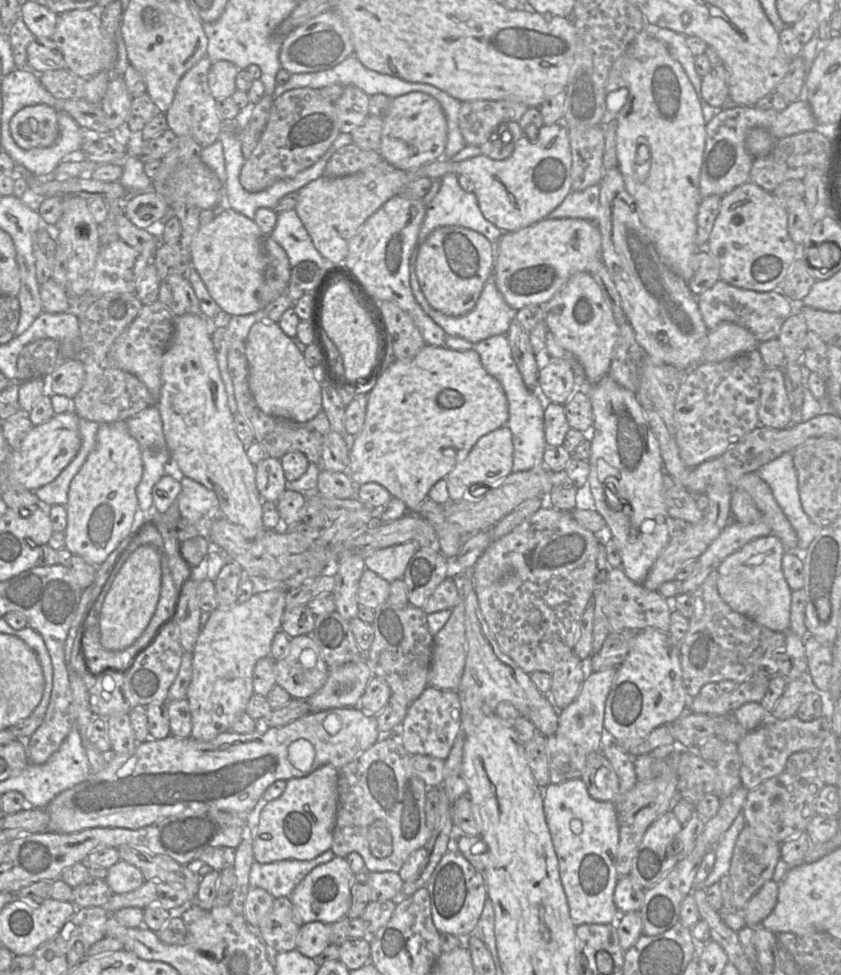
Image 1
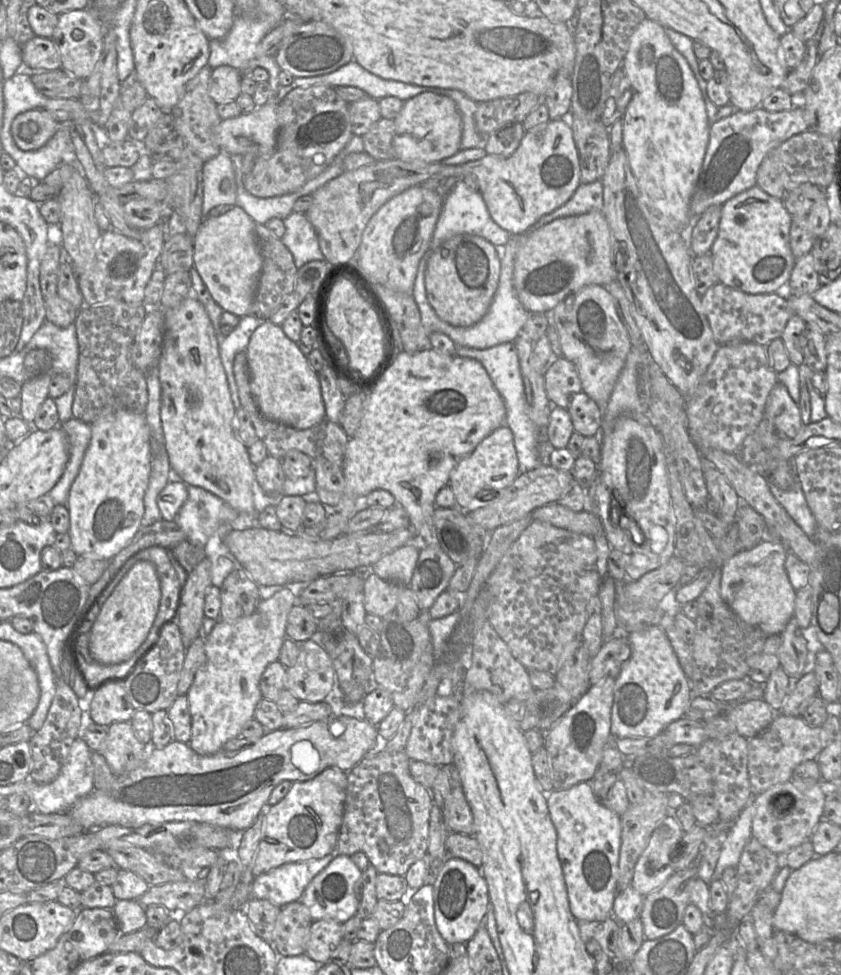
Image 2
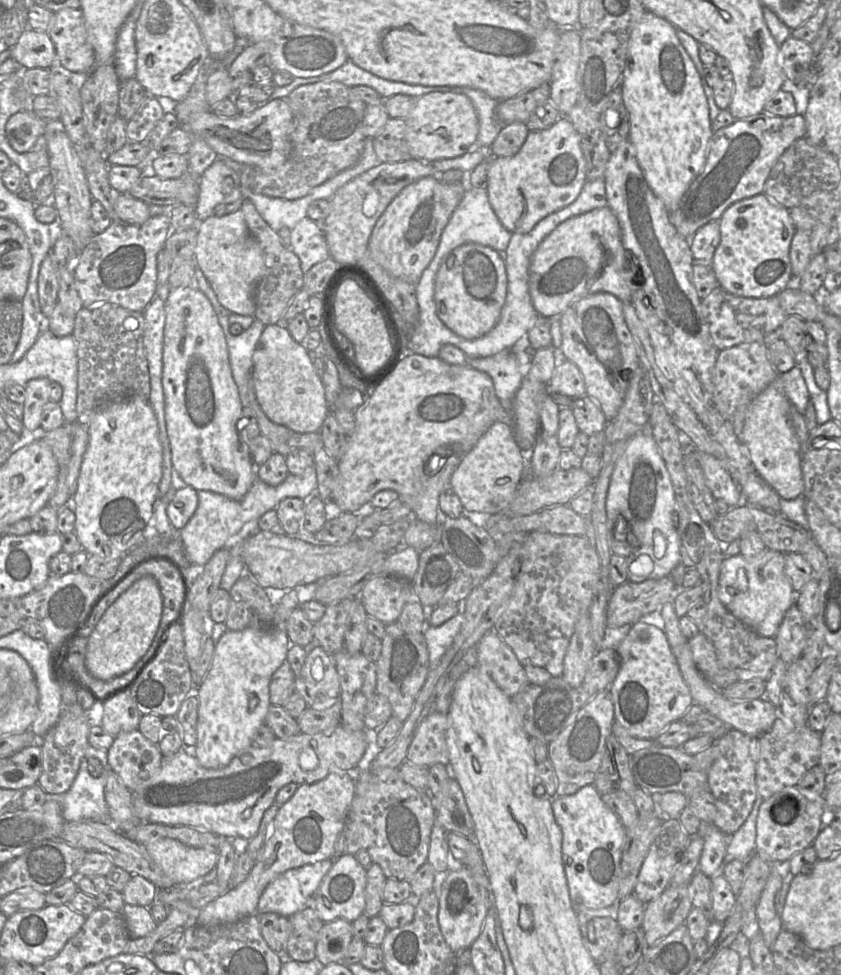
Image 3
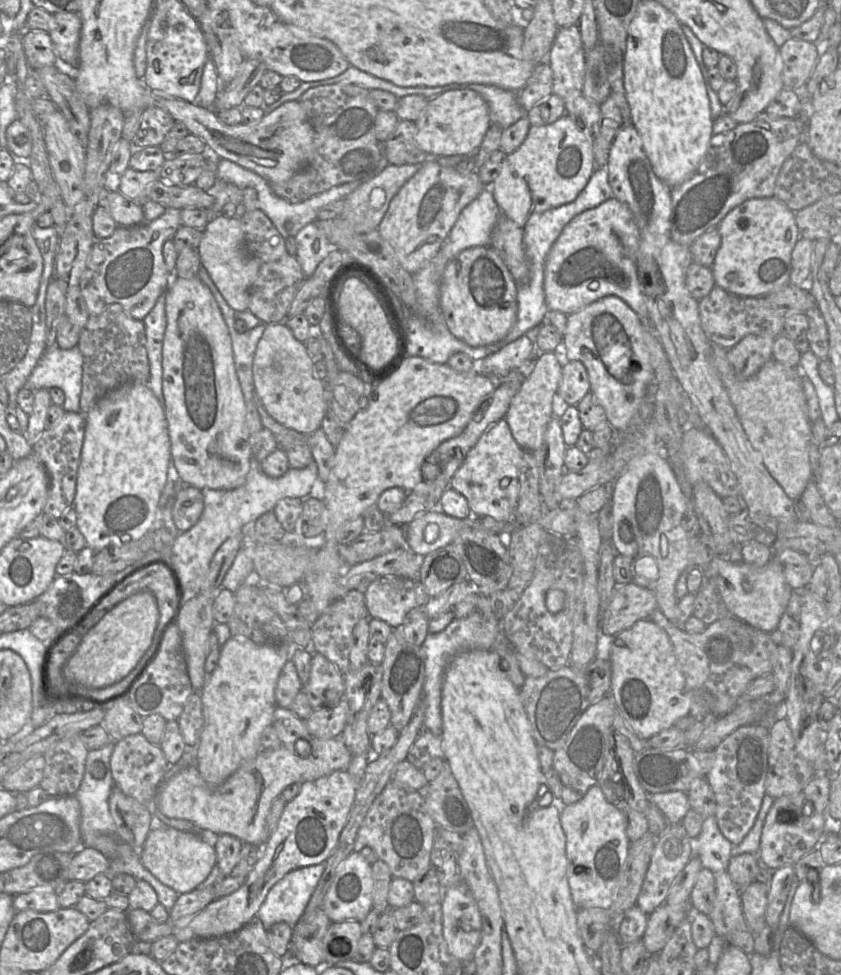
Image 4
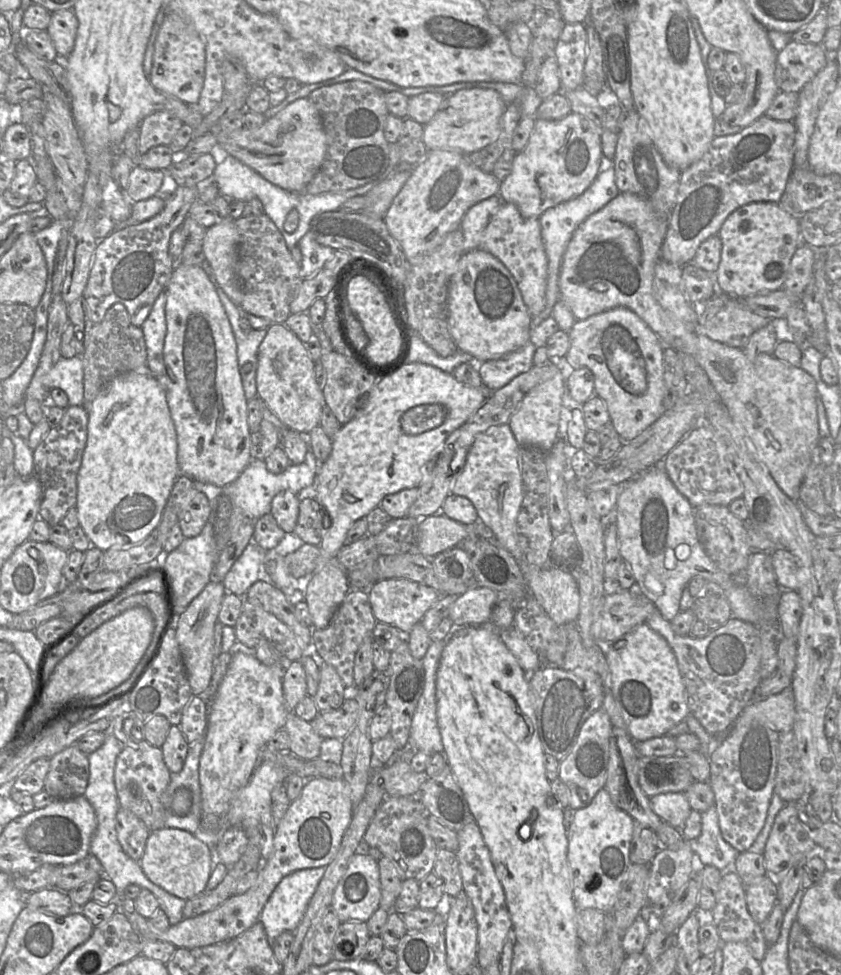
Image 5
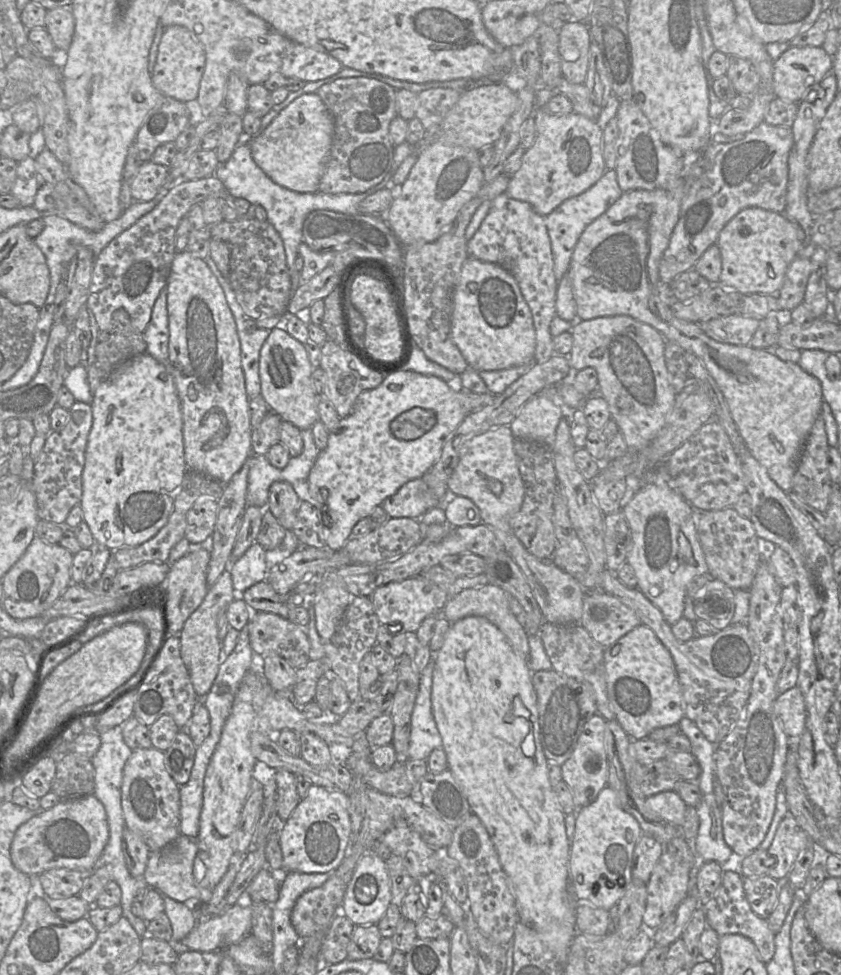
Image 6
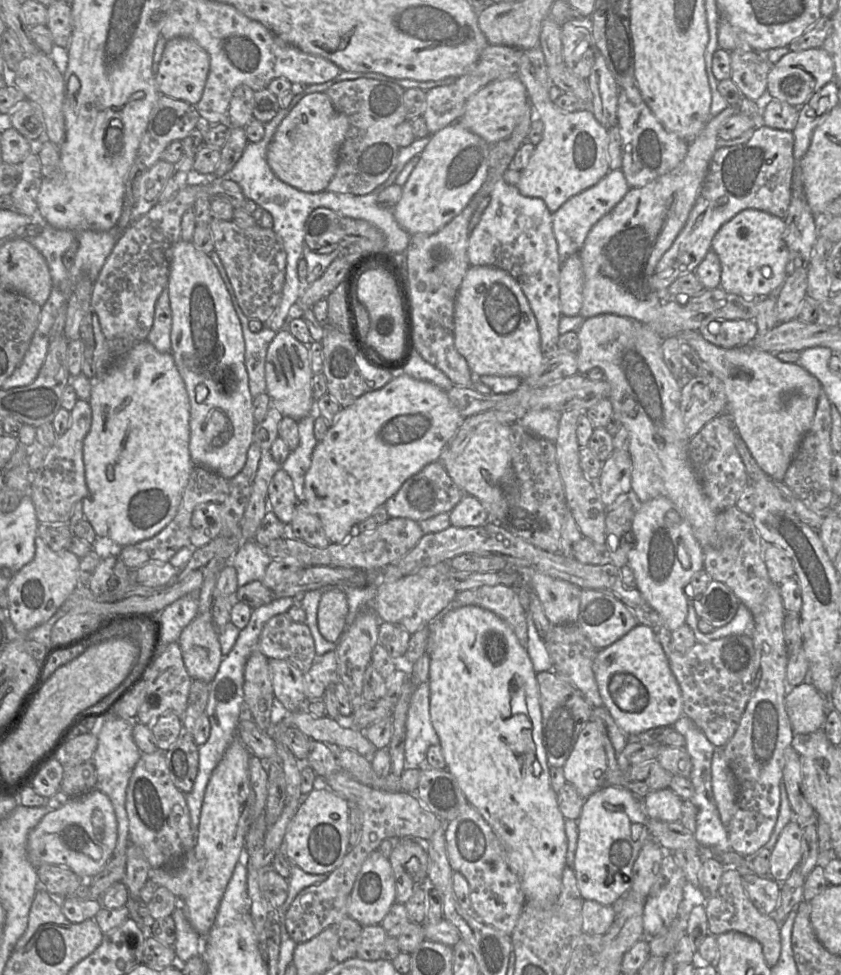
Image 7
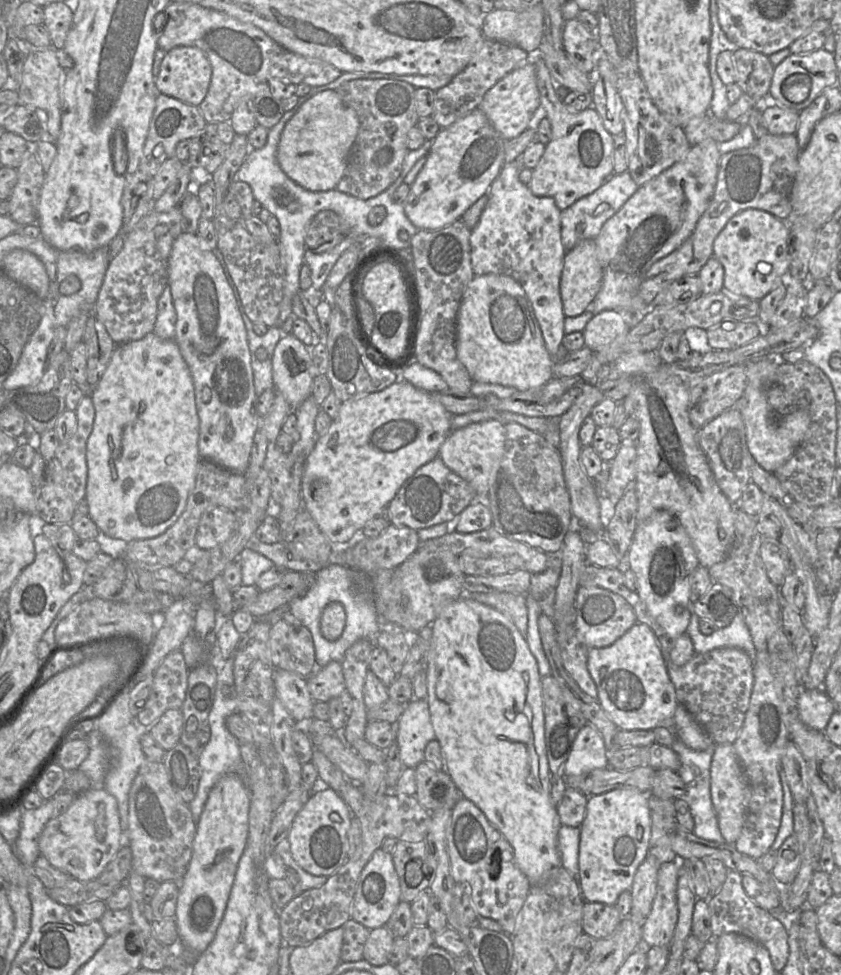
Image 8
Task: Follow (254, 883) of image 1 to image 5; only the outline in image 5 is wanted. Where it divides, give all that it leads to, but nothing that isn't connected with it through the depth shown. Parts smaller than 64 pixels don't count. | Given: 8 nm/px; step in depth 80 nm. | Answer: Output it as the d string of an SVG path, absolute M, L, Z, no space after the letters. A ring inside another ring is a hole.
M325 867L297 870L285 876L275 887L262 909L259 920L264 927L271 948L281 933L296 930L324 872Z

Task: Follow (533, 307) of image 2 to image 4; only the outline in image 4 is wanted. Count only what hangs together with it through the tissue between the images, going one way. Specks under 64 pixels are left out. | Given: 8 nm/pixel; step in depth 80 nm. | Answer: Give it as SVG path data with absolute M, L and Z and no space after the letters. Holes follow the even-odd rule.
M615 198L575 216L563 228L545 260L543 288L548 310L568 316L603 297L615 296L641 320L647 320L636 264L639 240L631 211Z

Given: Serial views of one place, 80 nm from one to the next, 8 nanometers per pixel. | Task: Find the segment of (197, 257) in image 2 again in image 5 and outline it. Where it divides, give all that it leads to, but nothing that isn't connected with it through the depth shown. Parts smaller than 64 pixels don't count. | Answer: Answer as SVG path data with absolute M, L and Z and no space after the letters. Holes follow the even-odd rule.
M220 219L207 228L202 240L205 259L210 264L217 282L237 306L243 293L236 275L239 233L232 219Z

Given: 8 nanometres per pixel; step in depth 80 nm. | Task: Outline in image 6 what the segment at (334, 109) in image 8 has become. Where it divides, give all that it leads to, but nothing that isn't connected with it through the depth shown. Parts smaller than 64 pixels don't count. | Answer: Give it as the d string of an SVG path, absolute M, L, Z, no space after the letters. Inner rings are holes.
M314 92L295 99L264 130L245 139L253 160L273 182L295 192L314 193L319 191L333 133L333 117Z

